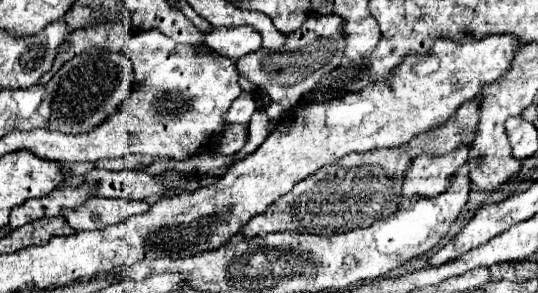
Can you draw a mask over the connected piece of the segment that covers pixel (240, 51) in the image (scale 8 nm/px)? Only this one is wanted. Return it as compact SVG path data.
M238 26L238 28L214 28L212 36L206 36L204 42L220 56L238 62L242 56L260 50L262 40L254 28Z

